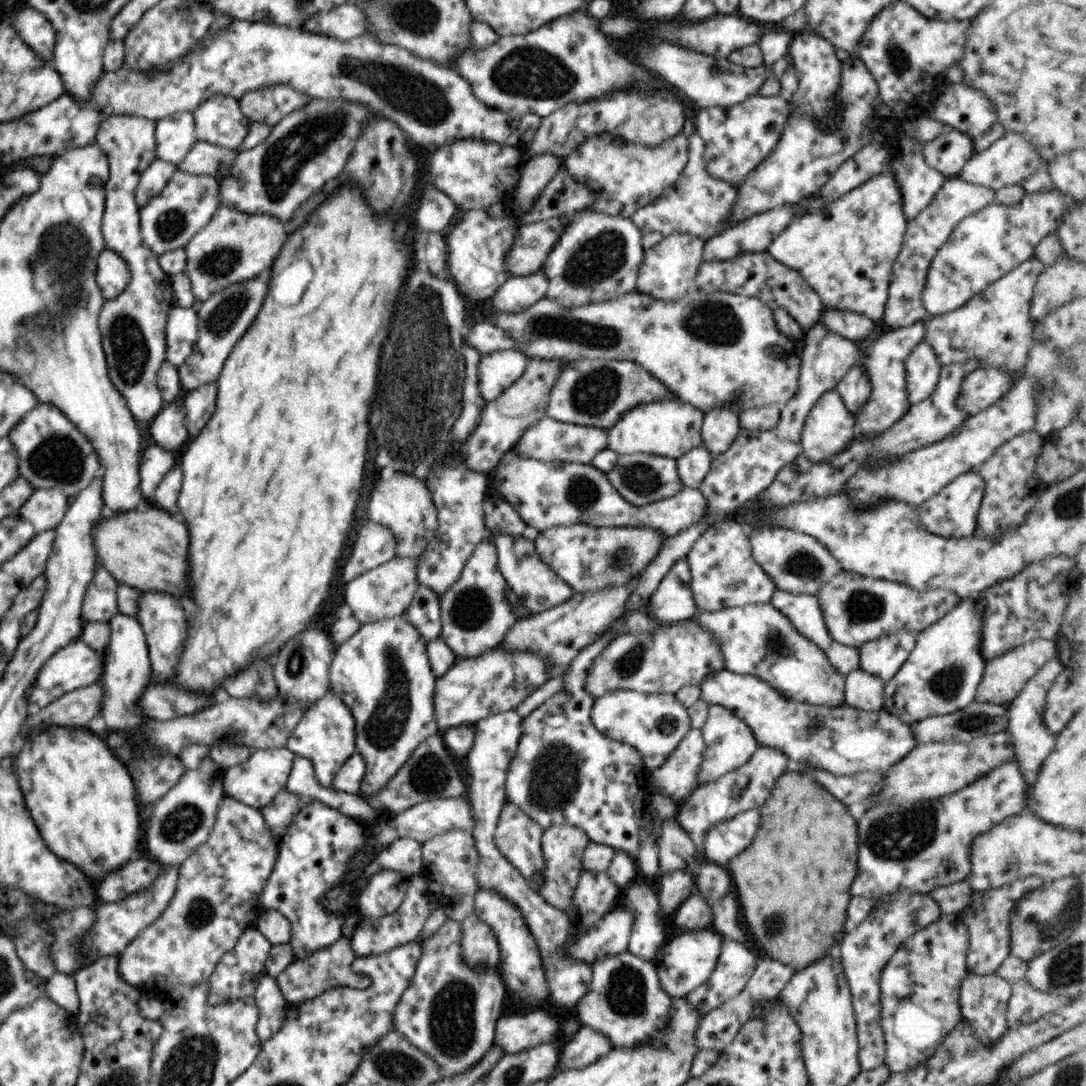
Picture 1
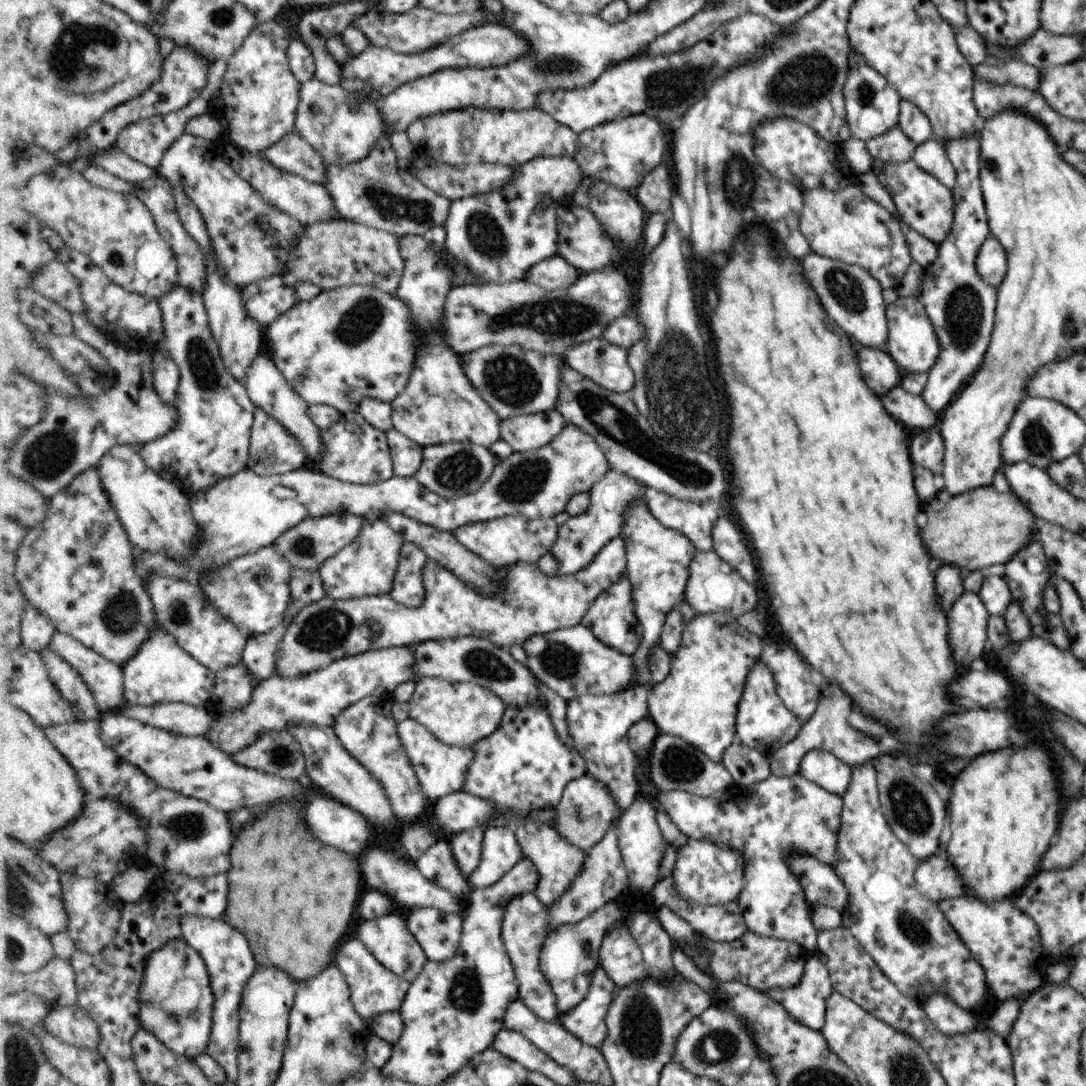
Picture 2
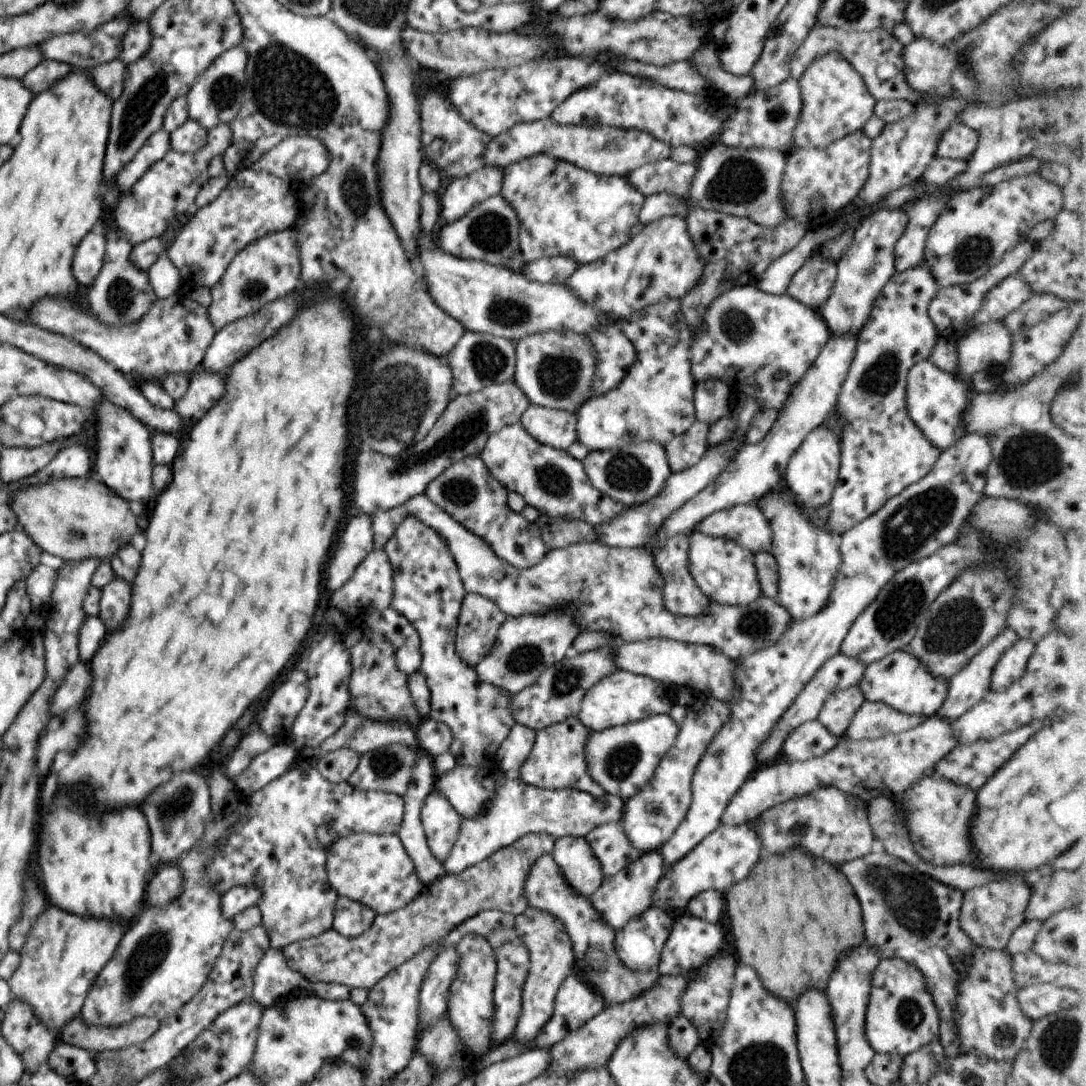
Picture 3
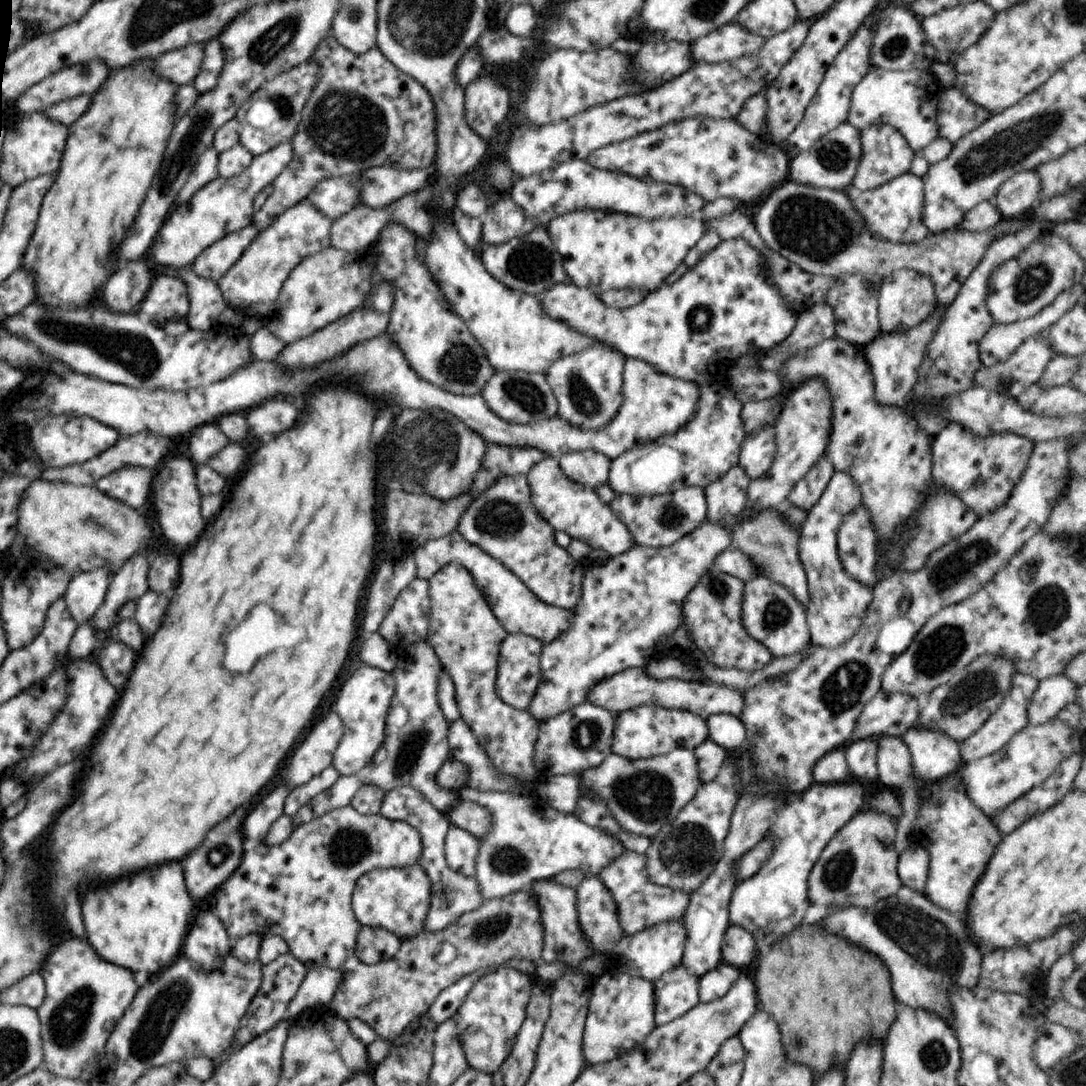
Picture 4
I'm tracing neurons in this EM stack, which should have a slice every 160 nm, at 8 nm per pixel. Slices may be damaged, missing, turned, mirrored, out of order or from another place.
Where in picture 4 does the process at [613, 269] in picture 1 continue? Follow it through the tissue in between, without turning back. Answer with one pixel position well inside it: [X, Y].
[602, 251]

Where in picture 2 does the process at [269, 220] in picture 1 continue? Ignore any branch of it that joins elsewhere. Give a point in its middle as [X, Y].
[846, 225]

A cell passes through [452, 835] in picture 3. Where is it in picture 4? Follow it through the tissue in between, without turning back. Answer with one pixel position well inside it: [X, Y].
[462, 849]

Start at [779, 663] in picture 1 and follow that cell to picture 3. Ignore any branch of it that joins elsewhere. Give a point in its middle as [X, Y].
[620, 592]

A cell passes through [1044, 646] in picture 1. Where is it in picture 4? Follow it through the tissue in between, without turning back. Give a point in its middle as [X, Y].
[1012, 718]

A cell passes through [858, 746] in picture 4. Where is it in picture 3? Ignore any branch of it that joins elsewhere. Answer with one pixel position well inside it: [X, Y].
[838, 711]

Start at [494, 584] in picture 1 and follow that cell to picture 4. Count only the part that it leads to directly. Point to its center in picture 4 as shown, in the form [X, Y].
[520, 657]

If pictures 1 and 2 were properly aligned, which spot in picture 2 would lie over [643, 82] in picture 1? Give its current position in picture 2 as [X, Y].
[446, 73]

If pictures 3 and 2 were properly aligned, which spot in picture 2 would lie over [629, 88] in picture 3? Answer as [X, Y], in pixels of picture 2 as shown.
[456, 88]

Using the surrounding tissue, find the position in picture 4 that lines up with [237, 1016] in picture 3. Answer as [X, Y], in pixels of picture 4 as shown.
[266, 1048]

